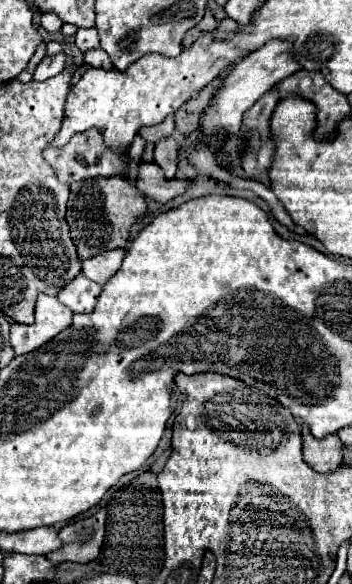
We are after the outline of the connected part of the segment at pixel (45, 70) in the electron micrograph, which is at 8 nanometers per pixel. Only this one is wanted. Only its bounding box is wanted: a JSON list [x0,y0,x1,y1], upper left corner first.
[33,53,65,81]

